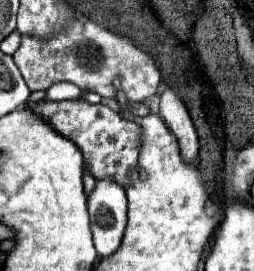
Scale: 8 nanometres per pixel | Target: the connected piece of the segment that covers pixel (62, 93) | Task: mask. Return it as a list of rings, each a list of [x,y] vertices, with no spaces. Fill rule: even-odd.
[[[57,82],[45,94],[45,100],[69,100],[69,98],[81,98],[81,90],[71,82]]]

